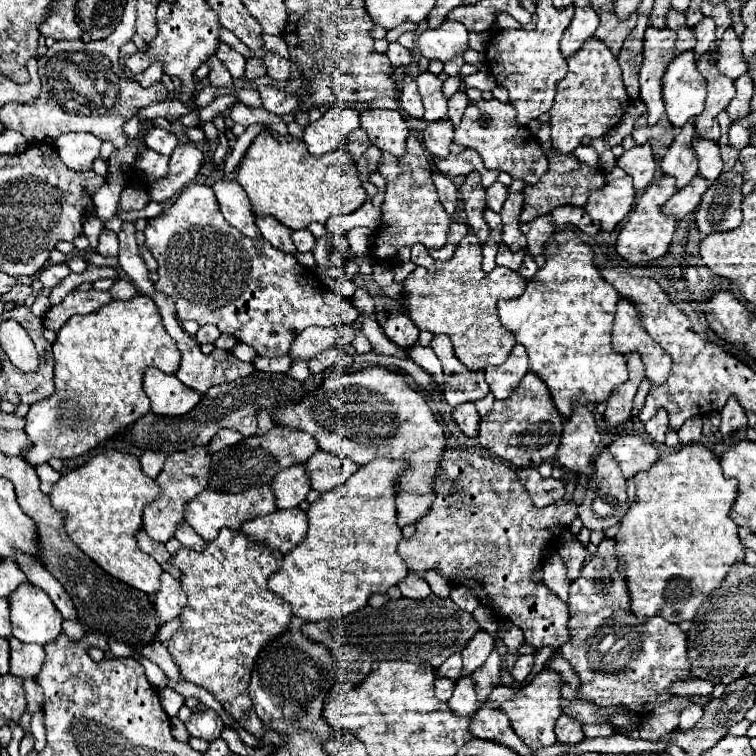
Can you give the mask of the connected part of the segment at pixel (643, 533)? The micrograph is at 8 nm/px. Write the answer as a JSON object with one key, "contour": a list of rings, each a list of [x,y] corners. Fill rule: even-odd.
{"contour":[[[693,443],[693,445],[683,445],[679,451],[667,455],[667,457],[661,457],[649,471],[645,473],[637,473],[635,475],[635,501],[631,503],[631,507],[627,509],[623,521],[621,521],[621,527],[619,527],[619,533],[615,537],[617,545],[615,545],[615,557],[619,559],[619,567],[623,569],[623,563],[625,563],[625,581],[627,581],[627,591],[629,591],[629,601],[631,601],[631,613],[641,621],[645,623],[647,617],[663,617],[665,621],[669,623],[679,623],[679,621],[685,621],[685,619],[691,619],[697,611],[697,607],[705,601],[705,597],[717,589],[721,585],[721,581],[725,579],[727,571],[743,561],[743,551],[745,551],[745,545],[741,543],[741,539],[737,537],[737,525],[733,523],[733,519],[729,517],[729,511],[731,511],[731,505],[735,503],[735,491],[737,491],[737,483],[735,479],[725,479],[723,473],[719,471],[719,459],[711,453],[711,449],[707,449],[705,445],[701,443]]]}

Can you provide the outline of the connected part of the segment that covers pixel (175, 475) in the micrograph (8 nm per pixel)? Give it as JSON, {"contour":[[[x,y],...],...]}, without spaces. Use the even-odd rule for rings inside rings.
{"contour":[[[193,447],[187,451],[179,451],[175,455],[169,455],[165,459],[165,465],[159,473],[159,477],[155,479],[155,483],[159,485],[159,495],[143,509],[143,529],[147,531],[147,535],[159,543],[167,543],[169,539],[173,539],[175,527],[177,523],[183,521],[183,511],[185,511],[185,503],[193,501],[199,497],[199,493],[207,487],[207,473],[209,473],[209,465],[211,465],[211,455],[207,453],[205,447]]]}

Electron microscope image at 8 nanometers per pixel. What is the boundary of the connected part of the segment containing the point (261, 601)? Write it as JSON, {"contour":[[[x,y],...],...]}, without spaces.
{"contour":[[[223,529],[219,531],[215,541],[209,541],[203,551],[193,551],[181,547],[171,563],[181,571],[181,587],[187,595],[187,605],[183,607],[179,619],[181,627],[175,631],[175,635],[167,641],[167,649],[179,667],[179,673],[185,681],[195,683],[209,693],[223,705],[227,715],[237,721],[247,733],[255,735],[261,739],[265,735],[265,725],[257,717],[257,713],[251,709],[253,703],[249,699],[247,687],[249,687],[249,677],[253,663],[265,643],[279,635],[279,631],[285,631],[291,623],[291,609],[283,599],[273,595],[267,589],[267,579],[279,571],[283,555],[275,549],[261,547],[259,543],[251,543],[245,535],[233,529]]]}

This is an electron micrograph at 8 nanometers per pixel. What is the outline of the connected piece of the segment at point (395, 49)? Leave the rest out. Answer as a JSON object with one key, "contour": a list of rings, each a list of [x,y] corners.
{"contour":[[[389,43],[385,55],[389,57],[389,61],[391,61],[393,67],[405,67],[405,65],[409,65],[411,59],[413,59],[413,57],[411,57],[411,51],[405,49],[405,47],[399,45],[399,43]]]}

